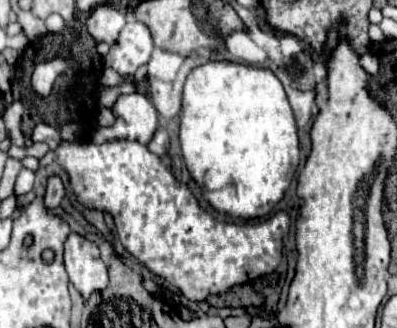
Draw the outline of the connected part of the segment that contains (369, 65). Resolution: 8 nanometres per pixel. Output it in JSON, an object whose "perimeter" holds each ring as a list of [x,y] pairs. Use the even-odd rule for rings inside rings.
{"perimeter":[[[373,52],[363,54],[363,56],[359,58],[359,64],[361,64],[361,68],[363,68],[367,74],[375,74],[375,70],[379,70],[379,60],[375,58]]]}

